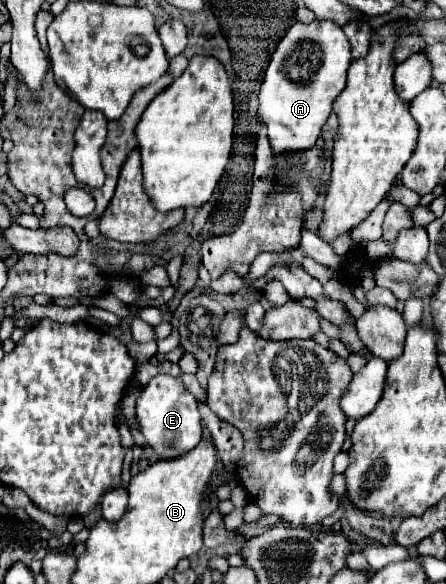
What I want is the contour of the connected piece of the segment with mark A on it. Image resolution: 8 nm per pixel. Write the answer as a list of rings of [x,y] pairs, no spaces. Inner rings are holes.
[[[312,20],[308,24],[296,22],[290,26],[286,36],[278,42],[272,60],[264,72],[260,94],[258,116],[268,128],[268,138],[274,152],[286,150],[306,150],[316,144],[322,126],[326,124],[334,98],[346,86],[346,70],[352,62],[350,40],[346,38],[342,26],[332,20]],[[294,54],[294,64],[300,64],[304,76],[300,82],[290,80],[284,66]]]

